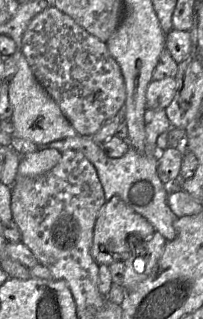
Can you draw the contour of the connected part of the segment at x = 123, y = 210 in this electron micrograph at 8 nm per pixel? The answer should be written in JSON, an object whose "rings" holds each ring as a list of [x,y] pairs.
{"rings":[[[113,196],[105,202],[96,219],[90,249],[91,256],[99,265],[109,266],[117,261],[124,262],[154,232],[154,227],[147,219],[128,207],[120,197]]]}

